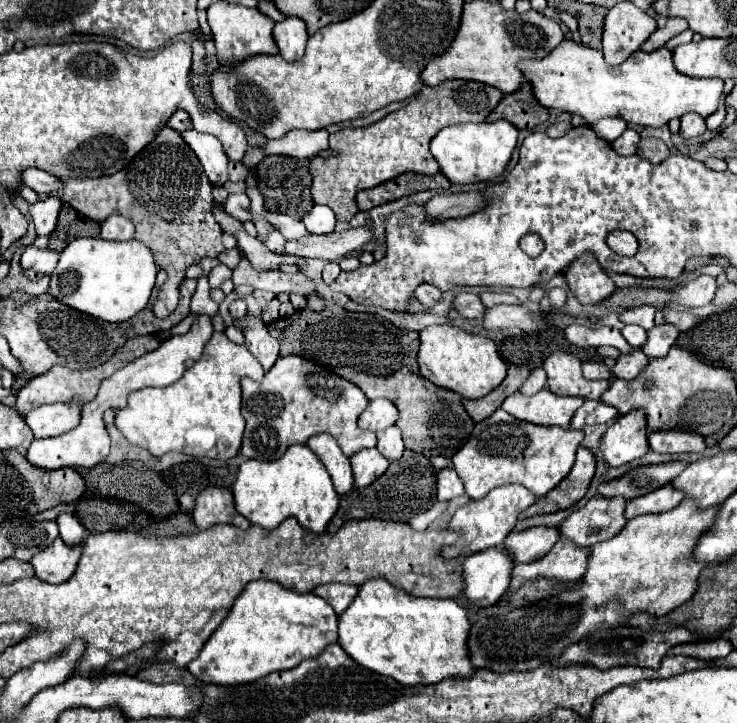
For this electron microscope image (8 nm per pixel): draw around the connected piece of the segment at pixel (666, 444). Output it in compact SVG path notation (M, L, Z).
M656 430L648 434L650 448L662 454L680 454L680 452L702 452L706 448L704 436L698 432L684 430Z

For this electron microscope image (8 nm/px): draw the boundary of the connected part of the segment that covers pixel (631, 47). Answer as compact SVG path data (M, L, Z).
M620 2L610 8L604 34L602 34L602 52L608 64L622 64L632 52L640 50L640 46L648 40L648 36L656 30L656 20L648 16L644 10L630 2Z

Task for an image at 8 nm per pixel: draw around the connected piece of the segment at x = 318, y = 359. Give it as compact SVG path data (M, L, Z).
M328 304L322 312L298 310L290 318L266 324L266 328L280 342L280 356L302 356L354 382L368 400L388 398L394 402L400 410L396 426L402 430L408 450L434 450L450 458L470 438L474 422L466 414L462 398L452 390L434 386L418 372L418 332L400 330L378 314L348 312L338 304Z

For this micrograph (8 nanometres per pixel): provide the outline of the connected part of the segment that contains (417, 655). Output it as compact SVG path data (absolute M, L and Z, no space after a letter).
M382 578L366 580L360 586L358 596L348 606L348 610L340 616L340 644L348 652L352 660L378 672L382 676L394 678L404 686L428 686L438 684L444 678L470 678L476 668L470 664L468 652L468 634L470 622L468 614L456 600L438 600L438 598L416 598L406 592L394 588L390 582Z

